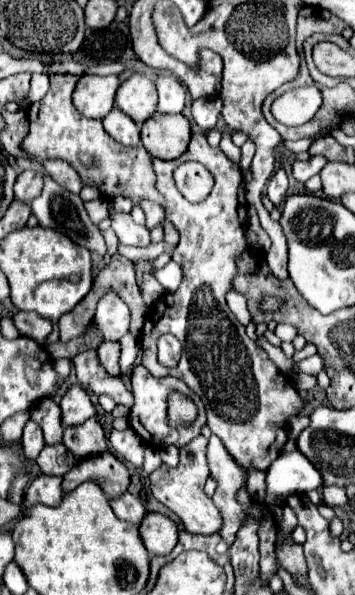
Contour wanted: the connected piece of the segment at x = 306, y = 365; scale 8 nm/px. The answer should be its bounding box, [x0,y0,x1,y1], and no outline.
[298,354,326,376]

